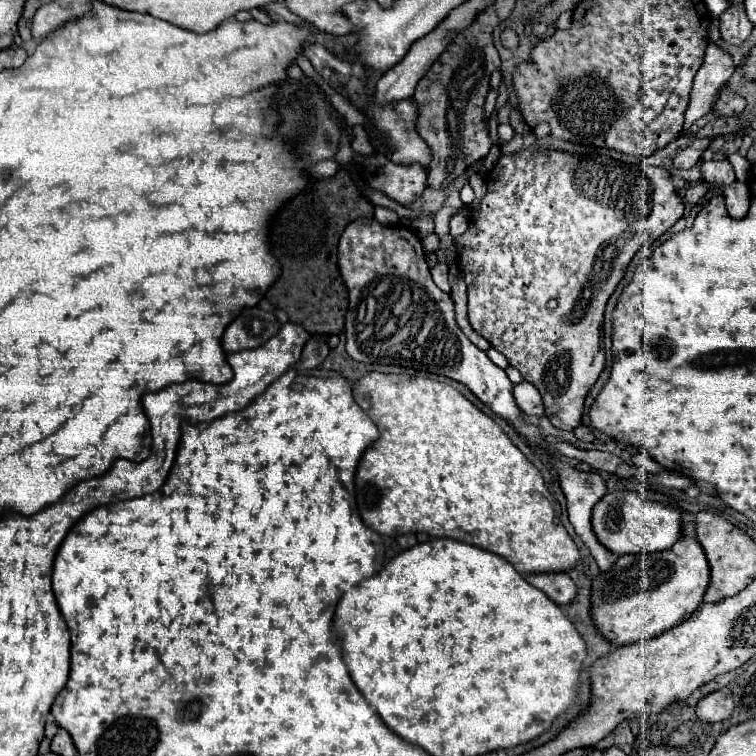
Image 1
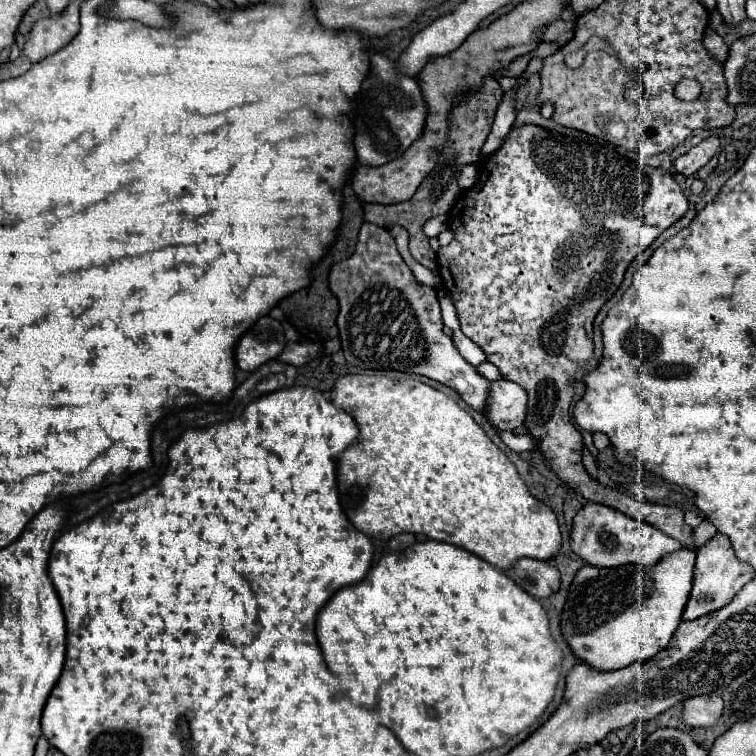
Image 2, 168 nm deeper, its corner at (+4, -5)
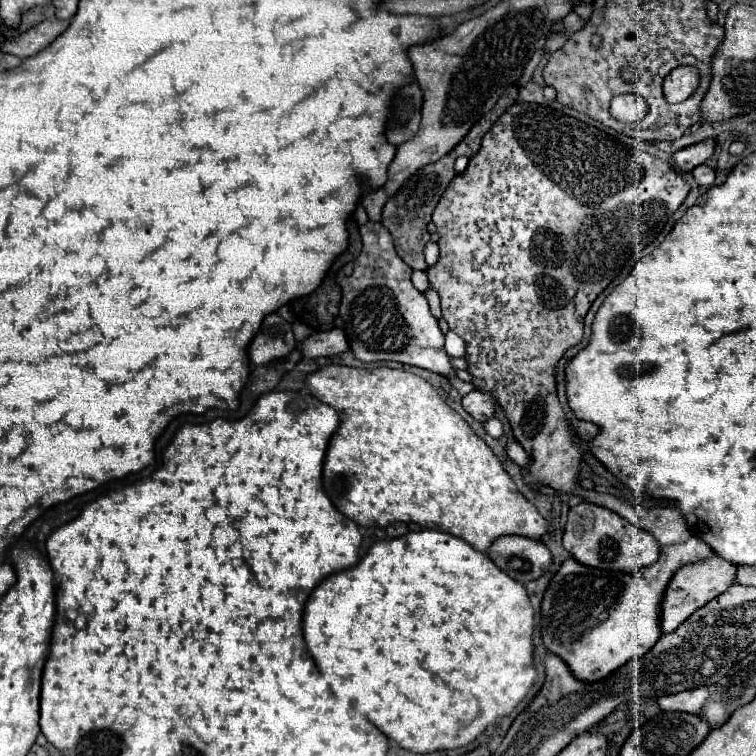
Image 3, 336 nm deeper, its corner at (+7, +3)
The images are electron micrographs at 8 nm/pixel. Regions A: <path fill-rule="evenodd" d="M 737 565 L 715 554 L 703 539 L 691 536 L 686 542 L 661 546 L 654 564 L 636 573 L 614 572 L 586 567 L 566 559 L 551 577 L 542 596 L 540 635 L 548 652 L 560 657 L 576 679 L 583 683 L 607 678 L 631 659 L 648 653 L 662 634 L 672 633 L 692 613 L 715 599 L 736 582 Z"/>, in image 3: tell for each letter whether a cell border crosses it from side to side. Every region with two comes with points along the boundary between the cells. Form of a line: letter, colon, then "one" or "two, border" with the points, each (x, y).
A: two, border (714, 554), (684, 564), (667, 582), (658, 604), (658, 626), (662, 633)

